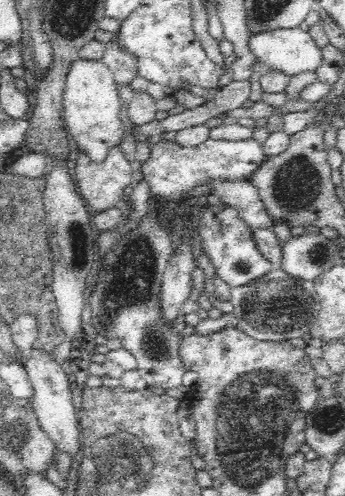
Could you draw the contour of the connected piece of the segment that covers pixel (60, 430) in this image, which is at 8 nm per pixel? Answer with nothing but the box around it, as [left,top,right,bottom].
[25,346,81,458]

